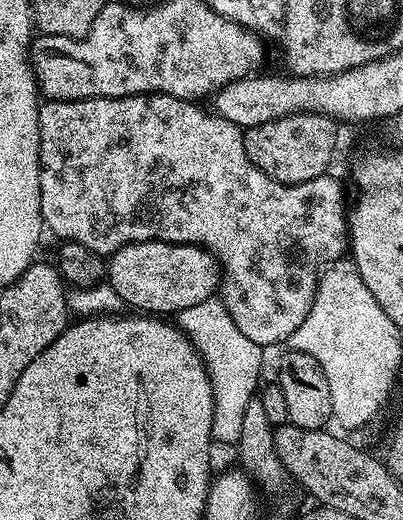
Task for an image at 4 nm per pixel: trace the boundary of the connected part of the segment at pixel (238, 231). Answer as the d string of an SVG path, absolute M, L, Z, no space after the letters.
M132 95L131 97L119 97L118 99L80 99L79 101L59 101L58 99L50 99L42 102L37 108L37 149L39 152L39 174L37 177L37 189L39 192L39 219L42 224L45 223L58 235L58 240L78 242L79 245L85 245L87 249L91 249L97 255L108 257L113 252L118 251L123 245L128 243L142 243L143 241L164 241L165 243L194 243L196 247L201 247L205 251L209 251L217 259L221 269L221 286L219 288L219 298L224 303L227 313L231 313L231 319L235 321L240 331L246 335L250 341L255 341L255 345L259 345L262 349L269 349L276 343L282 345L288 344L291 333L295 333L295 329L299 329L299 325L303 321L303 317L307 317L307 313L311 313L311 301L315 301L315 293L317 292L317 280L320 279L322 271L329 266L330 263L342 258L346 254L349 245L349 221L347 218L347 199L345 203L345 187L337 179L332 179L332 174L326 173L315 177L311 181L303 181L302 183L280 183L271 177L267 177L267 173L263 173L263 169L259 169L251 161L251 157L247 157L247 149L245 148L245 131L237 127L231 121L227 121L223 117L214 115L212 110L201 108L200 102L191 99L180 99L179 97L171 97L170 95Z

